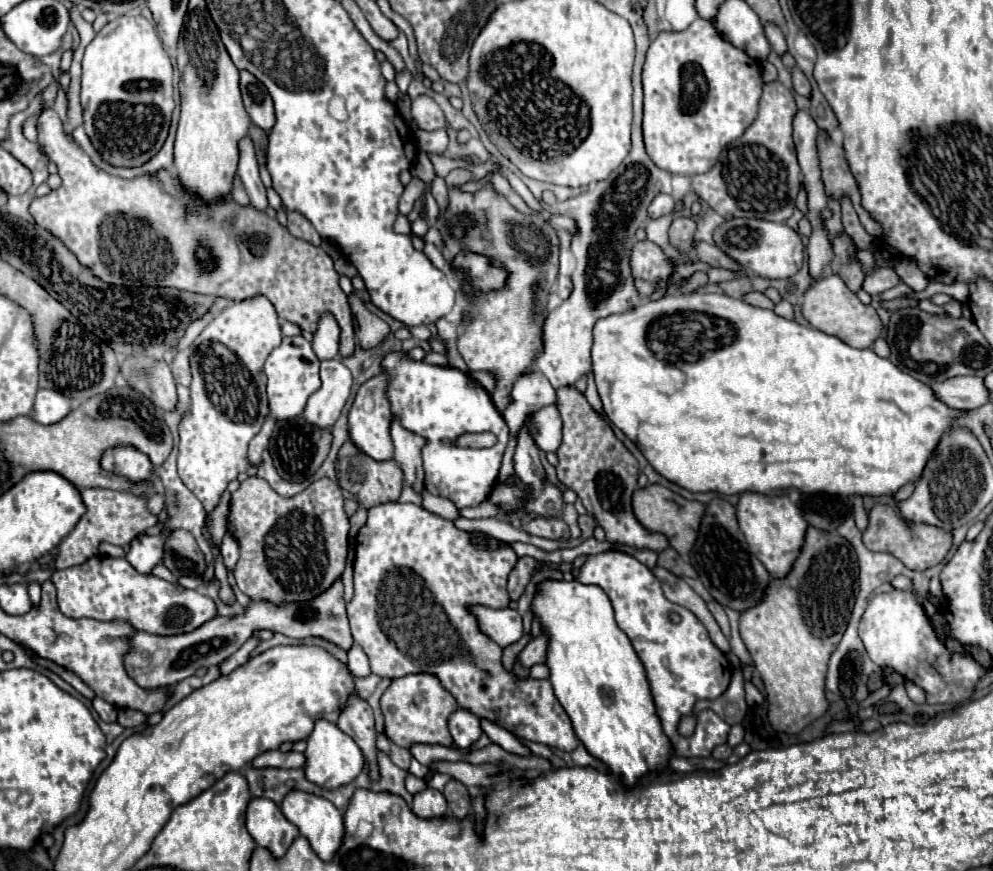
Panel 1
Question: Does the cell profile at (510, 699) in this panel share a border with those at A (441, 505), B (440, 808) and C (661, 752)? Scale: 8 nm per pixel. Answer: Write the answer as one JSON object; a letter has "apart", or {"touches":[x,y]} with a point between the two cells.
{"A":{"touches":[436,513]},"B":"apart","C":{"touches":[564,710]}}

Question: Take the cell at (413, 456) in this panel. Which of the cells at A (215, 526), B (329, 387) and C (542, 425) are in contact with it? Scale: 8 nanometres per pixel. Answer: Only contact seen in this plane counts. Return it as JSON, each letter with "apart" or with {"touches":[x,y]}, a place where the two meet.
{"A":"apart","B":"apart","C":"apart"}

